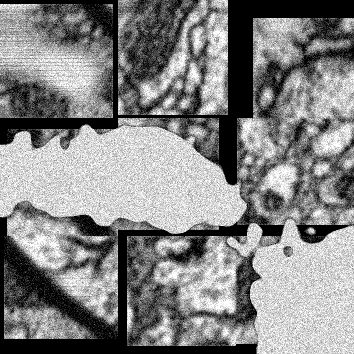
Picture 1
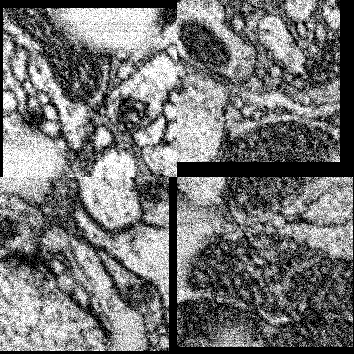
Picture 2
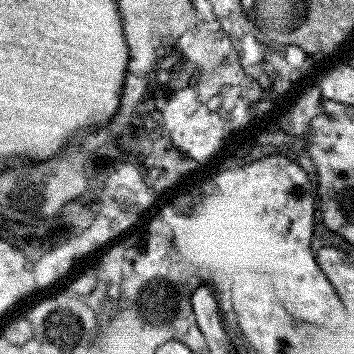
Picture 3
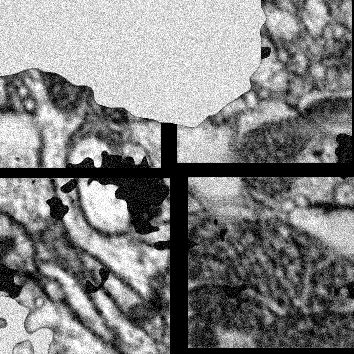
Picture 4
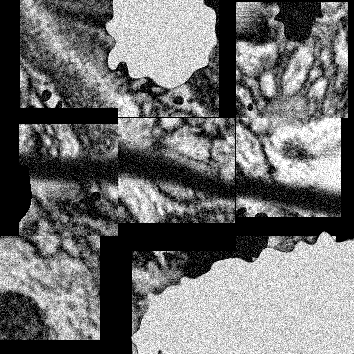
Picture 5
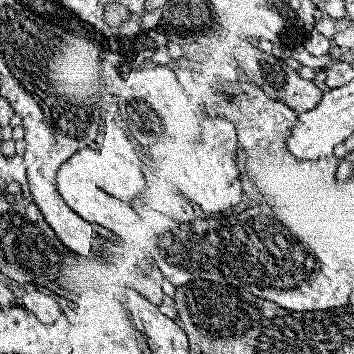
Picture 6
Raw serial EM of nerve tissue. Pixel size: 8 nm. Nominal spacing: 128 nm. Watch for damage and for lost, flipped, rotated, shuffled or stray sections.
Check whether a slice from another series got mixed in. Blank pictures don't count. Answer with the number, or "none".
3

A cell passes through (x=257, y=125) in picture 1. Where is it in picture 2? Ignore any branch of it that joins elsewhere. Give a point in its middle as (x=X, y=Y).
(x=300, y=8)

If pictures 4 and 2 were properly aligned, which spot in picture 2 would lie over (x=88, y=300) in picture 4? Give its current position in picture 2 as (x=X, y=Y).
(x=84, y=283)

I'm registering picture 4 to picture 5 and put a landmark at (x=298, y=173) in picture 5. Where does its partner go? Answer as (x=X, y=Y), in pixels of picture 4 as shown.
(x=317, y=134)

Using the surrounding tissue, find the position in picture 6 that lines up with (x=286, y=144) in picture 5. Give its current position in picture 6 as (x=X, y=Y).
(x=331, y=101)

